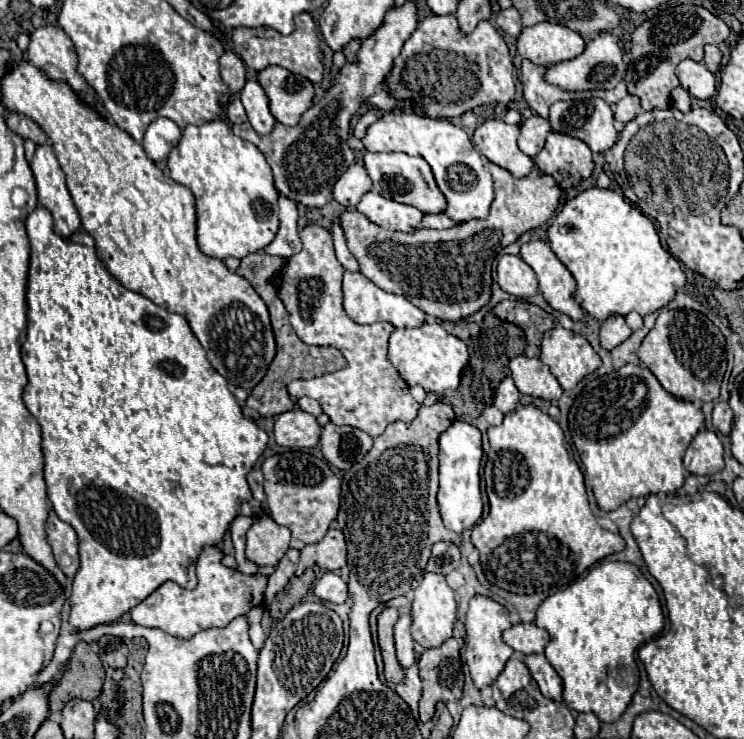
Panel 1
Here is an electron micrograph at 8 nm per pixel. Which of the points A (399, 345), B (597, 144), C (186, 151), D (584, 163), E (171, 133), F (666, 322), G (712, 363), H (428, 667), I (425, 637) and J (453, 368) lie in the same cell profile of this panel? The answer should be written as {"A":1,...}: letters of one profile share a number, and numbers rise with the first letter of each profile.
{"A":1,"B":2,"C":3,"D":4,"E":5,"F":6,"G":6,"H":7,"I":8,"J":1}

